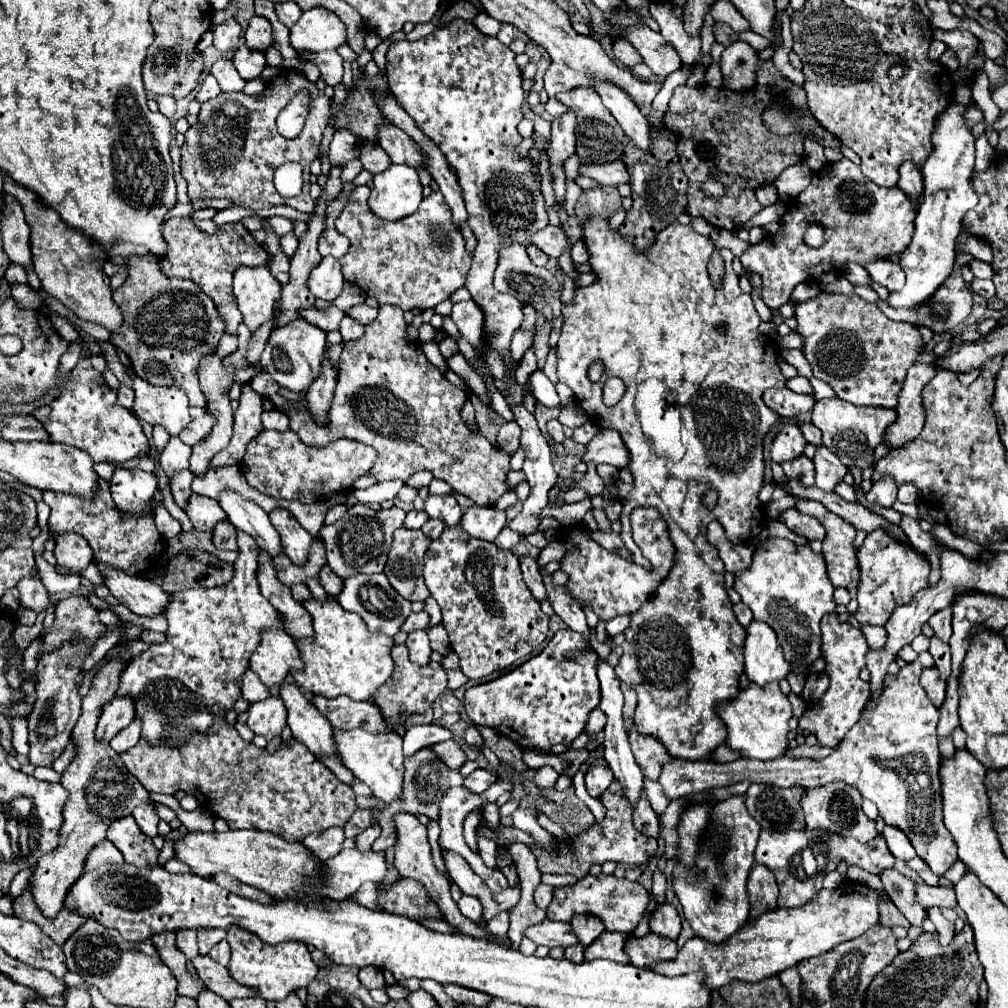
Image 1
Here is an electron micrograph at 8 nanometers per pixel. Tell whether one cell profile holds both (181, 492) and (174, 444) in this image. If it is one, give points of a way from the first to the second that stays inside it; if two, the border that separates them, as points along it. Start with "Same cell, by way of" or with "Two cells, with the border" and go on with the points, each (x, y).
Two cells, with the border (169, 477), (170, 475), (173, 475), (175, 472), (178, 472), (179, 470), (189, 469)

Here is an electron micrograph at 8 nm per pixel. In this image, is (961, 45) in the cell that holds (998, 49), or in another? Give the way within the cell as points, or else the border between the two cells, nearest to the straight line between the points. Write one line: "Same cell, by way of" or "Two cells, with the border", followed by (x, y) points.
Two cells, with the border (969, 32), (971, 32), (971, 34), (974, 34), (975, 38), (977, 38), (977, 40), (979, 40), (980, 43)

